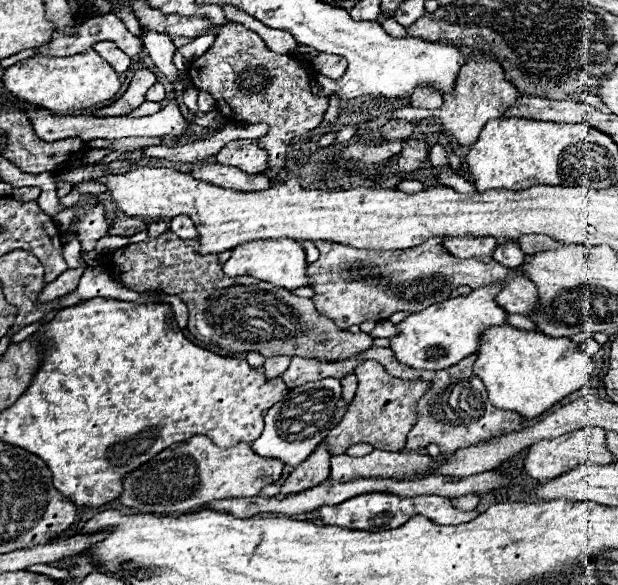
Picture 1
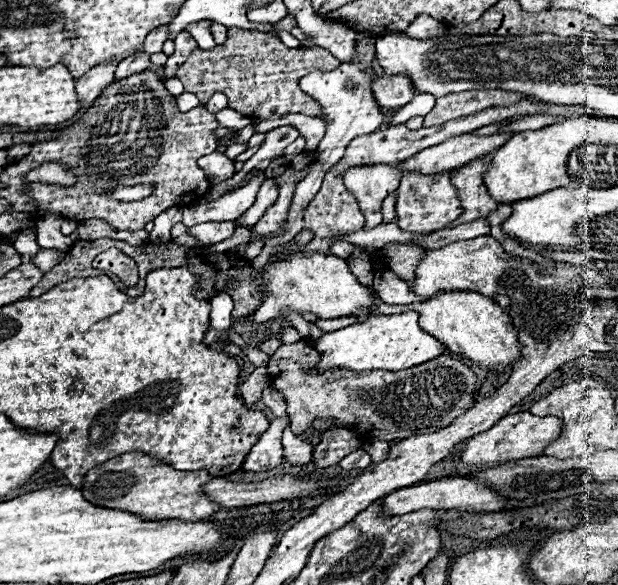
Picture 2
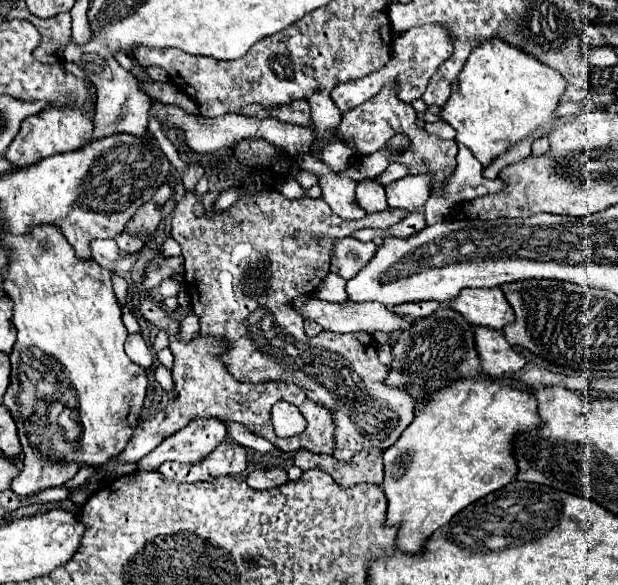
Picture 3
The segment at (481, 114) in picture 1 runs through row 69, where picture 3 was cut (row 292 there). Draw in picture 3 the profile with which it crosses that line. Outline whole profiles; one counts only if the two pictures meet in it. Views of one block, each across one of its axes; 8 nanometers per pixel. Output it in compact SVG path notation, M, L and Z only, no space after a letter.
M500 288L462 290L452 306L458 308L458 312L474 326L502 330L504 326L514 322L512 306L506 302Z

